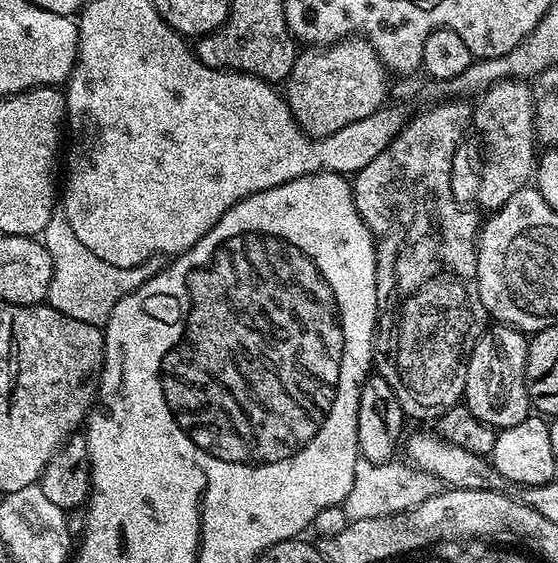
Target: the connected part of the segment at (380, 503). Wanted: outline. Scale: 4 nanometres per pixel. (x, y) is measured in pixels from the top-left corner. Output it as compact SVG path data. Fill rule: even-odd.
M359 458L356 477L352 477L352 489L348 489L348 497L341 504L347 520L363 521L364 518L382 518L410 511L440 491L440 482L436 476L419 471L409 462L398 462L373 463Z

